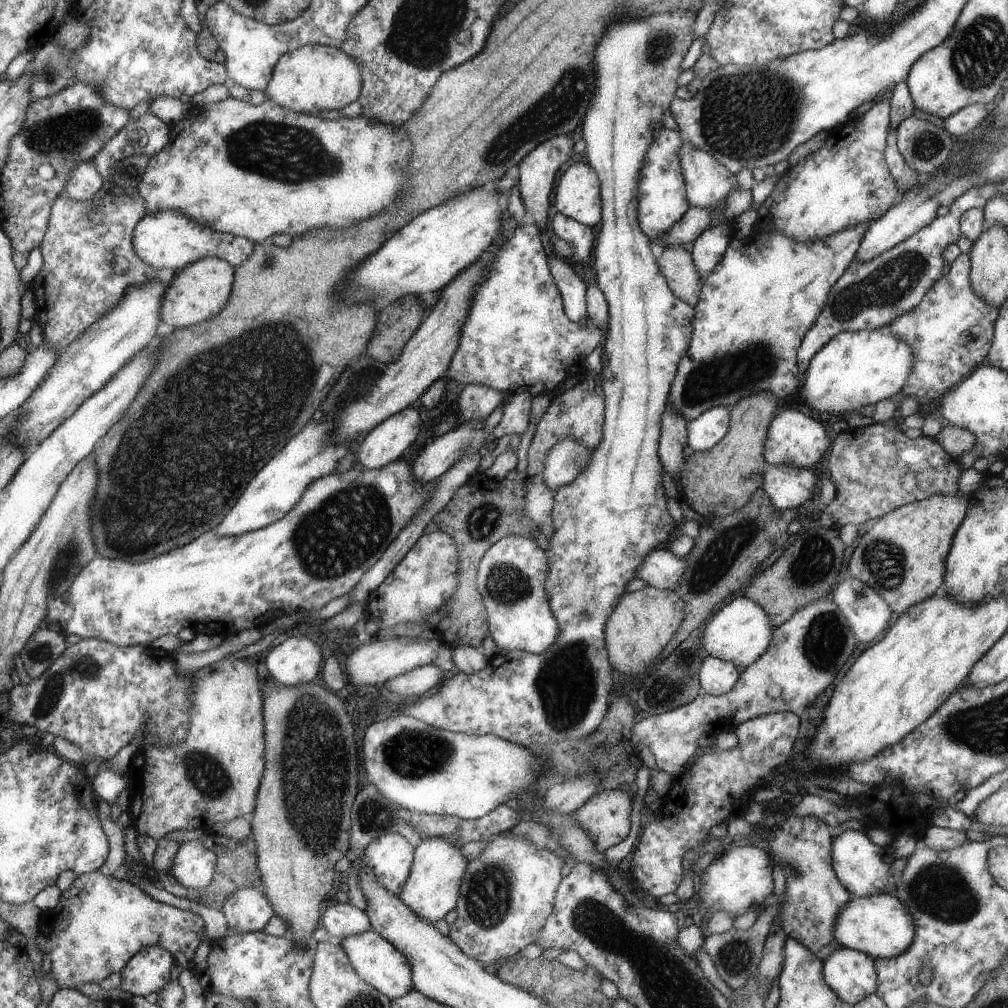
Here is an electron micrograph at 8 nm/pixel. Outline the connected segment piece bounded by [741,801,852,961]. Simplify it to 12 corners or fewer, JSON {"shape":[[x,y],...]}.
{"shape":[[750,801],[786,872],[776,922],[824,961],[852,894],[834,870],[831,826]]}

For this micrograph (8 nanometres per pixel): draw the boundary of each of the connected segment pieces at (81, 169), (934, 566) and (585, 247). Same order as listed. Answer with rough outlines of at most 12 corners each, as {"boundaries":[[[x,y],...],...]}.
{"boundaries":[[[90,162],[76,166],[66,195],[92,201],[103,178]],[[966,495],[882,516],[848,576],[904,615],[942,591]],[[556,213],[554,235],[572,244],[571,264],[584,267],[595,248],[592,228]]]}

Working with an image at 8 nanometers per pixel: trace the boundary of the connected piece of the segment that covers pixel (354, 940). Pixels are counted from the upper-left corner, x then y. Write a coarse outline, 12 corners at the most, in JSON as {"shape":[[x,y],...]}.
{"shape":[[376,931],[340,946],[391,1000],[413,990],[407,957]]}

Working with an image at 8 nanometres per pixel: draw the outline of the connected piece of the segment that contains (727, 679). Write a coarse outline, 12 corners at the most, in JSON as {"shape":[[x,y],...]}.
{"shape":[[703,655],[703,693],[721,696],[740,672],[730,662]]}

